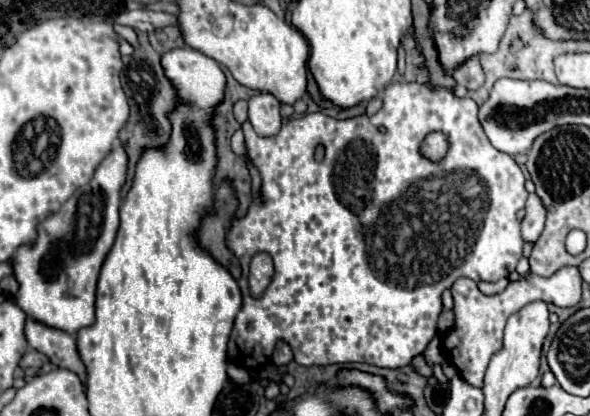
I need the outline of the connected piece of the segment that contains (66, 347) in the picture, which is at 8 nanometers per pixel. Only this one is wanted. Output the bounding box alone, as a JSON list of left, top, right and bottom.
[25,318,87,386]

